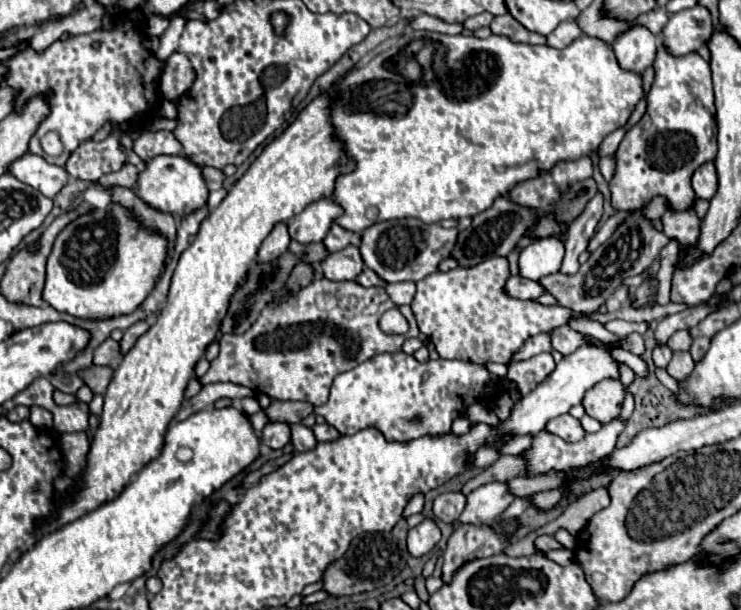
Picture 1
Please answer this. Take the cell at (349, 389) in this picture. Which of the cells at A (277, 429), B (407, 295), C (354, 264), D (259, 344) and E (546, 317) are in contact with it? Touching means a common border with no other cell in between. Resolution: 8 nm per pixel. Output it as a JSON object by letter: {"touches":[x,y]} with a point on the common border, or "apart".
{"A":"apart","B":"apart","C":"apart","D":{"touches":[352,369]},"E":{"touches":[463,360]}}

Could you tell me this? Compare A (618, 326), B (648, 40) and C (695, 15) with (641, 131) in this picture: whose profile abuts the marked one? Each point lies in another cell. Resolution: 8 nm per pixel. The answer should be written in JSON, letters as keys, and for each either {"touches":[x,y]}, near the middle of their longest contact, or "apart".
{"A":"apart","B":{"touches":[655,53]},"C":{"touches":[672,52]}}

